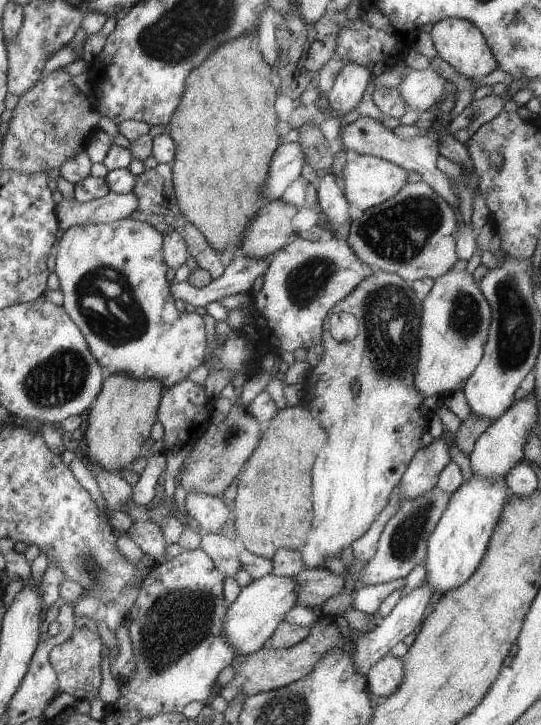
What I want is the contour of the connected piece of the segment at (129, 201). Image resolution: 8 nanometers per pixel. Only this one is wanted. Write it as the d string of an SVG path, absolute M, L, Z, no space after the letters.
M108 191L104 197L77 202L73 197L61 199L56 206L56 215L60 229L67 230L73 225L94 225L110 223L129 217L137 206L137 199L132 192L115 194Z

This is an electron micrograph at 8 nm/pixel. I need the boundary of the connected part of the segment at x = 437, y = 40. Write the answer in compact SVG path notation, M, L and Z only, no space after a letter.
M453 17L441 19L432 24L430 37L441 60L445 60L449 66L453 66L457 72L475 83L478 83L481 78L497 67L495 55L487 46L481 31L467 19Z

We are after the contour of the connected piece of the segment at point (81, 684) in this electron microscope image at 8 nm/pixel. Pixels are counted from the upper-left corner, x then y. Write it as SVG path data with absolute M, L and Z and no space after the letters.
M76 617L70 637L55 645L48 654L56 677L59 679L59 692L67 692L75 700L83 698L91 702L97 696L97 686L101 682L101 640L93 617Z

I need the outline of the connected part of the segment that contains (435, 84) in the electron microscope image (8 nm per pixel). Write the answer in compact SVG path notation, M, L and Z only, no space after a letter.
M429 66L418 71L409 68L396 89L404 100L406 110L422 113L431 108L441 94L446 94L443 89L445 81Z

